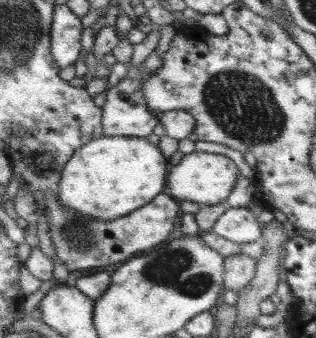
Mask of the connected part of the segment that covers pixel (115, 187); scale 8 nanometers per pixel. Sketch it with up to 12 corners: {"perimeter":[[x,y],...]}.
{"perimeter":[[103,135],[62,169],[58,203],[113,220],[166,190],[146,137]]}

